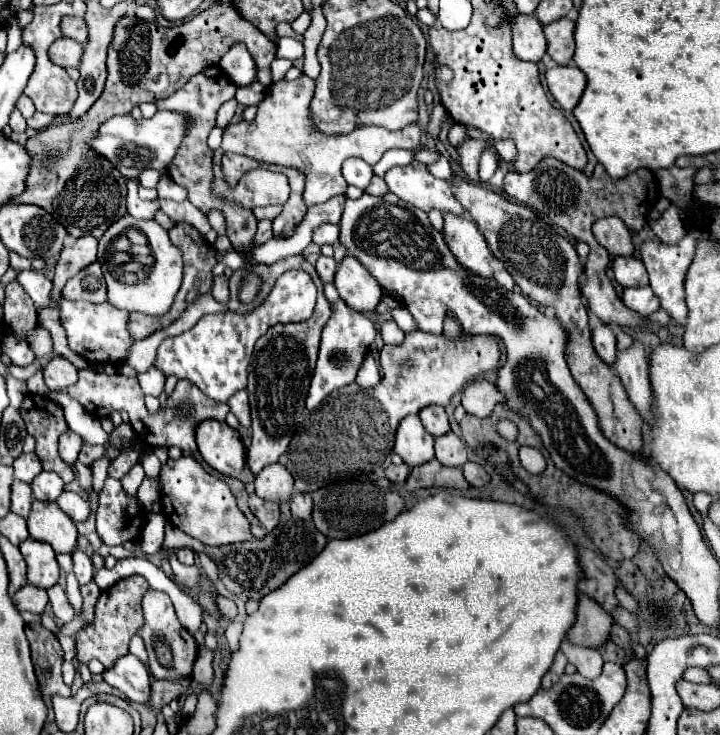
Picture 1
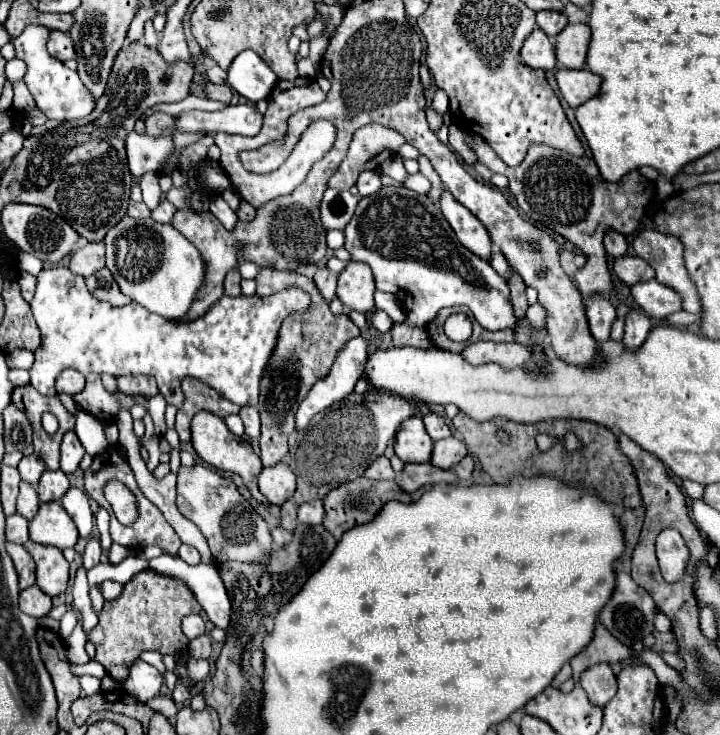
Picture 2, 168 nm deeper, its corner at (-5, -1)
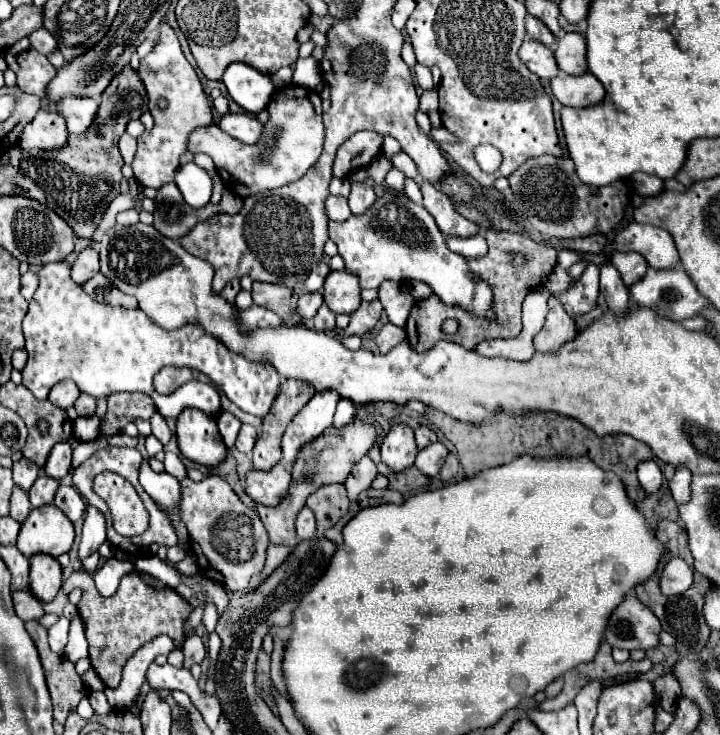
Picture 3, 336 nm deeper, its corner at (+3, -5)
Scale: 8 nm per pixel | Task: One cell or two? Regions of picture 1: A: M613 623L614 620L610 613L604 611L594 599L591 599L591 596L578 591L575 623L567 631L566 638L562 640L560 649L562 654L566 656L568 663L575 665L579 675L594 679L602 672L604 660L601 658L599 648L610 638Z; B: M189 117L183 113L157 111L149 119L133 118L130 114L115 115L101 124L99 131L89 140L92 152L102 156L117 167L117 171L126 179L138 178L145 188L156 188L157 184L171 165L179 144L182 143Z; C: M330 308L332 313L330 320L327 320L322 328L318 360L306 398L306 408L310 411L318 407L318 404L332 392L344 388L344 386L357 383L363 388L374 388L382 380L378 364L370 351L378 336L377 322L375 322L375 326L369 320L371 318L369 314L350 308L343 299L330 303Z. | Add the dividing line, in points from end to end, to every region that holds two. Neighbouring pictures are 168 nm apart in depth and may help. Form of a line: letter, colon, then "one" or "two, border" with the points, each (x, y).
A: two, border (566, 638), (581, 646), (598, 649)
B: two, border (163, 174), (154, 167), (146, 167), (137, 177)
C: two, border (369, 351), (364, 355), (364, 359), (356, 372), (355, 382)

